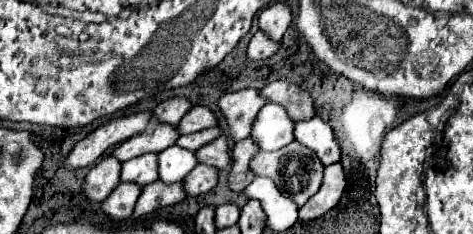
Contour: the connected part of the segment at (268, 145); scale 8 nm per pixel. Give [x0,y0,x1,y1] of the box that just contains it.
[250,103,294,151]

